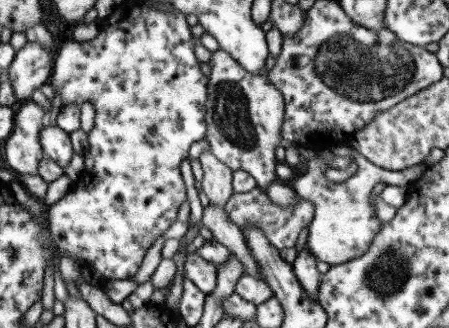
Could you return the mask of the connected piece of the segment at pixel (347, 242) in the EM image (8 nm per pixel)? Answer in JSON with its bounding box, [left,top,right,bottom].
[287,157,428,265]

